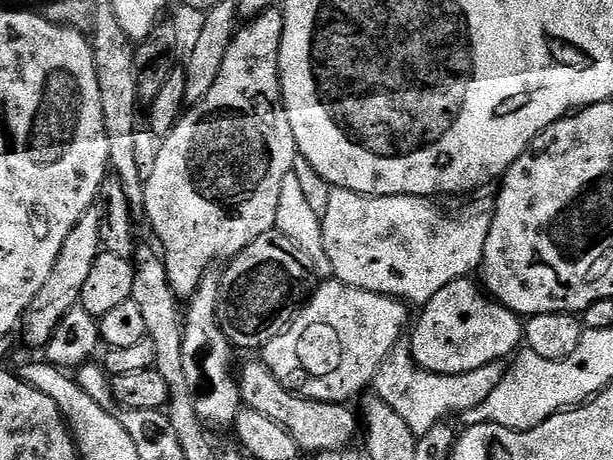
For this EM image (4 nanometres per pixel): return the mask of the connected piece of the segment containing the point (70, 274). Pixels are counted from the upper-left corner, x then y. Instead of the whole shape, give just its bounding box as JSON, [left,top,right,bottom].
[19,206,102,349]

